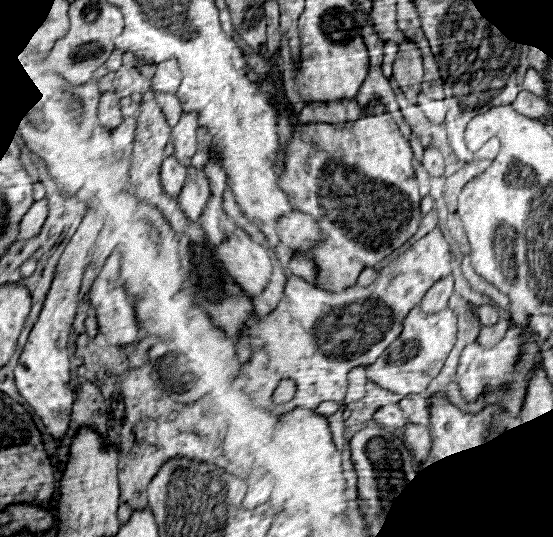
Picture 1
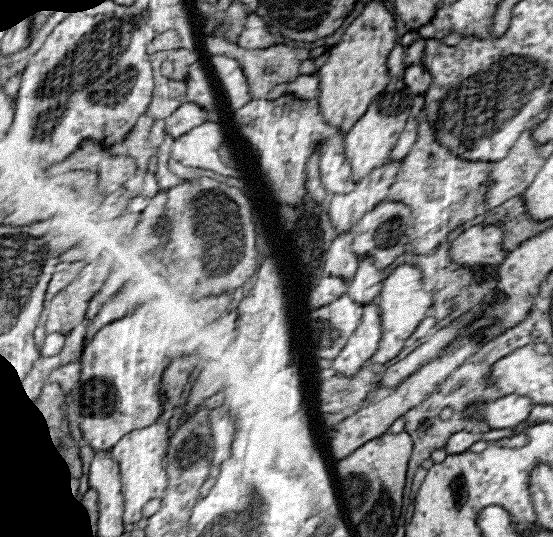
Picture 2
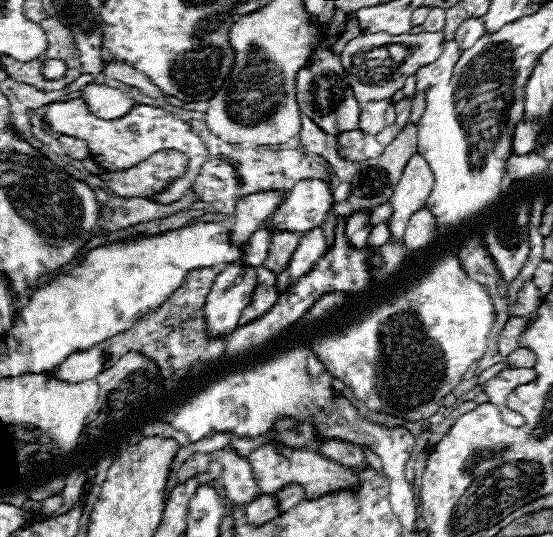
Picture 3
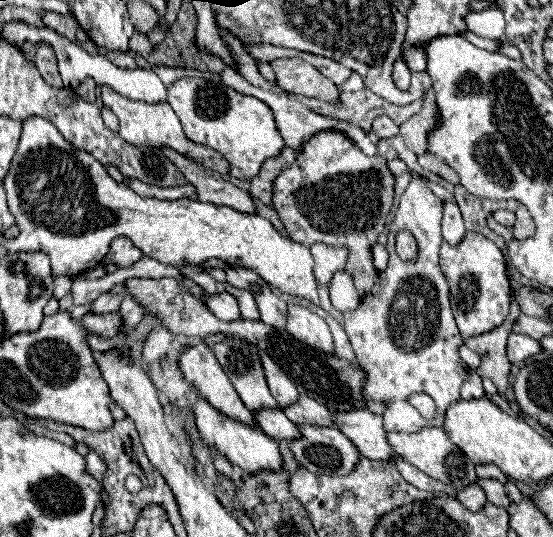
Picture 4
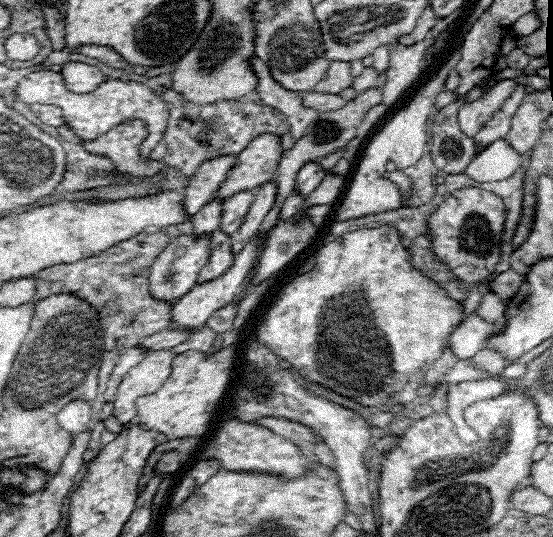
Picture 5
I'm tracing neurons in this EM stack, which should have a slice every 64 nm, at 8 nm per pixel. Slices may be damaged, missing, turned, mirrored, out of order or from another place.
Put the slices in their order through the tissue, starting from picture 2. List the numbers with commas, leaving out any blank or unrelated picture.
2, 4, 1, 5, 3

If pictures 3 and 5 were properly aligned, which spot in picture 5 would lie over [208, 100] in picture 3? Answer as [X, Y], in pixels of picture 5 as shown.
[173, 60]

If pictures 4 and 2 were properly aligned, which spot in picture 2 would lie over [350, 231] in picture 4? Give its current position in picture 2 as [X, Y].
[242, 217]

